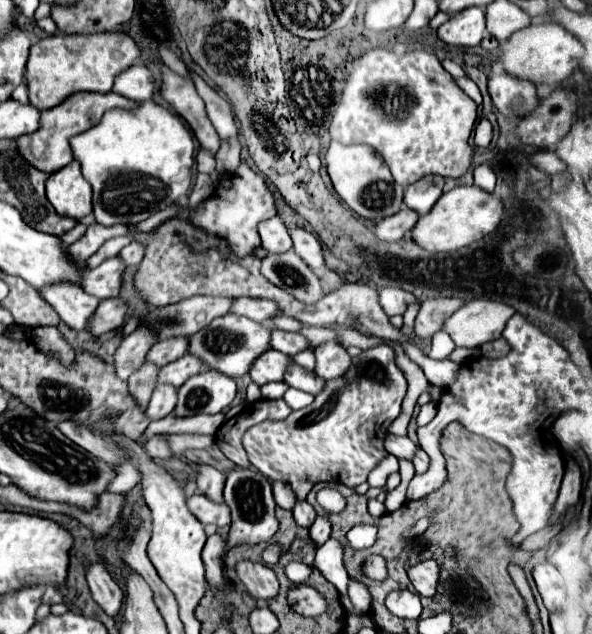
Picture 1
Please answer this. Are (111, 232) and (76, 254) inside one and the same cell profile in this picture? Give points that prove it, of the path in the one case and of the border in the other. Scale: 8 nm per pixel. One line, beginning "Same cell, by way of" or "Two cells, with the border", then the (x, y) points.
Same cell, by way of (94, 243), (88, 250)

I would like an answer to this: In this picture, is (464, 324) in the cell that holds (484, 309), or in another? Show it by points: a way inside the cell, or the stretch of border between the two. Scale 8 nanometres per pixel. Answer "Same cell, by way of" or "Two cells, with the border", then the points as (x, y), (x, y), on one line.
Same cell, by way of (477, 320)

